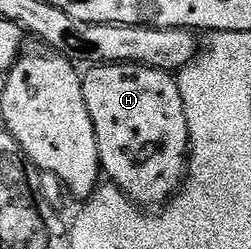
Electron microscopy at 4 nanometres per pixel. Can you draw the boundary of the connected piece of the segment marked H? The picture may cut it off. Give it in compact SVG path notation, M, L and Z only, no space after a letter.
M132 62L96 64L89 70L92 71L83 75L84 95L98 136L98 156L103 173L112 177L109 178L111 185L123 190L137 204L152 208L155 202L167 203L186 177L189 152L186 108L182 104L182 92L178 92L175 77L167 70L136 66Z

